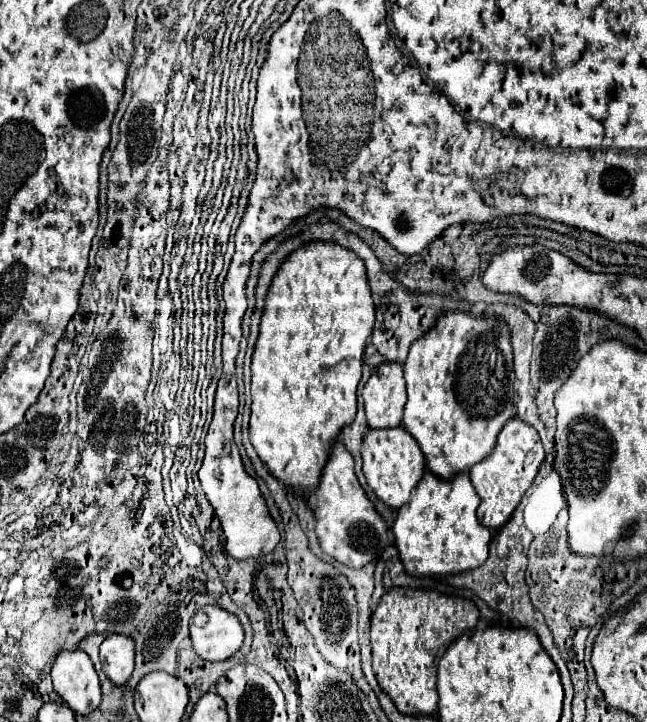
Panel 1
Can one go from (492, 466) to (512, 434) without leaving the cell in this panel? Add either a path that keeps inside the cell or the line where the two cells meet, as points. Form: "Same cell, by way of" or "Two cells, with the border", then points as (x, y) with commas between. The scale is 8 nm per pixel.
Same cell, by way of (500, 448)

